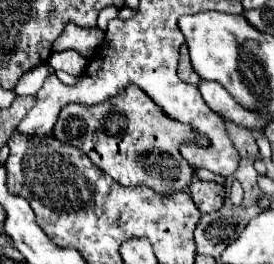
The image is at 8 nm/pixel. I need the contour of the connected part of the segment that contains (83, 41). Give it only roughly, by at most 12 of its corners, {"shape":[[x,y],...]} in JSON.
{"shape":[[69,23],[53,52],[75,49],[88,58],[104,43],[104,32]]}

